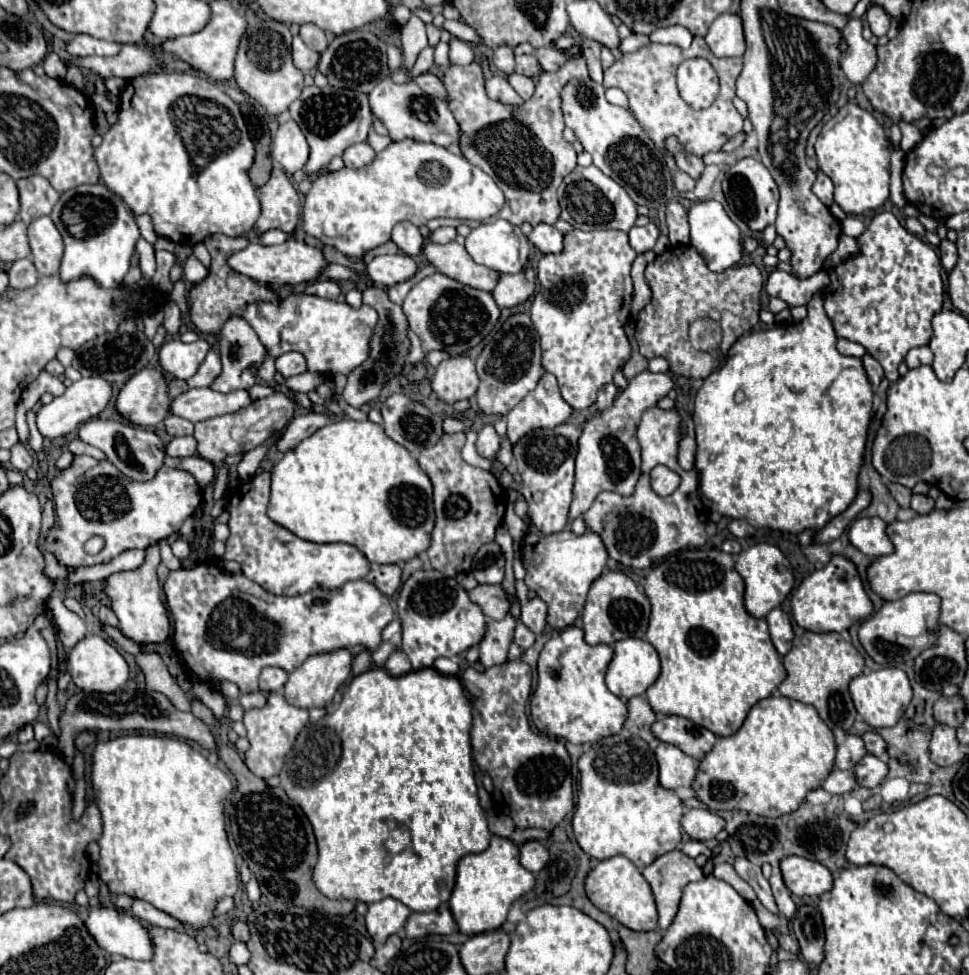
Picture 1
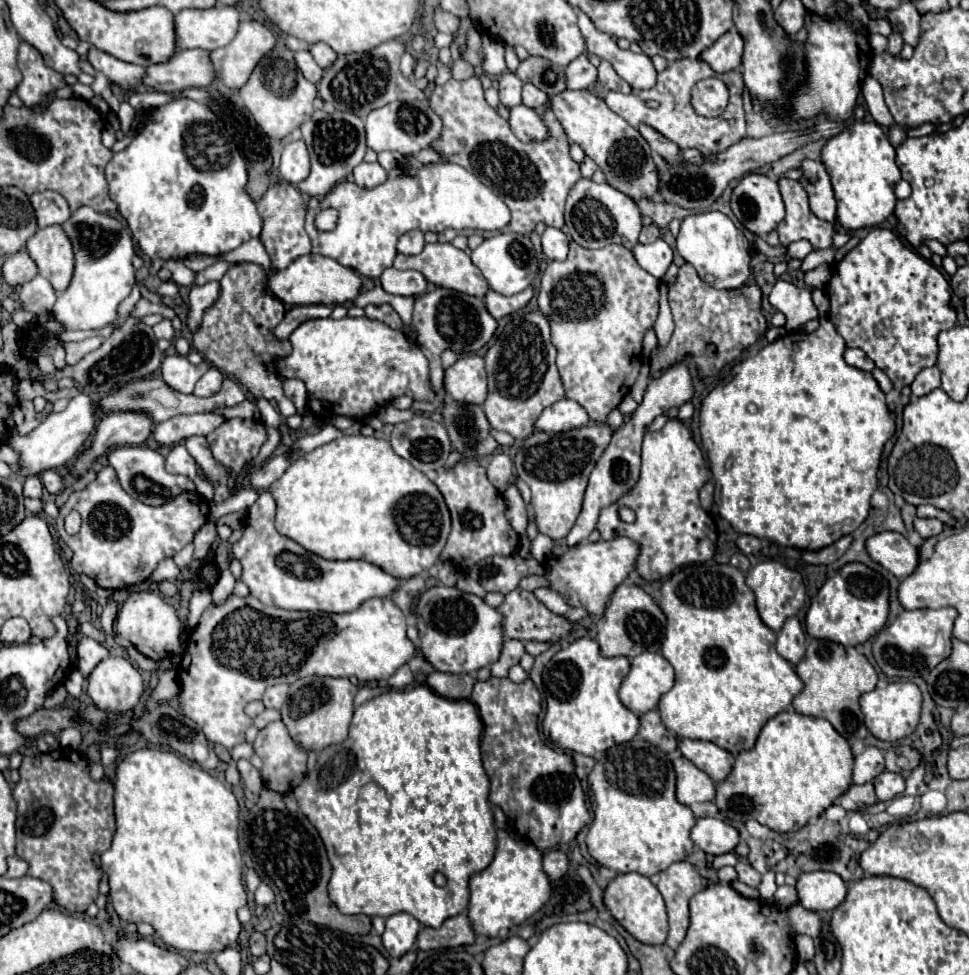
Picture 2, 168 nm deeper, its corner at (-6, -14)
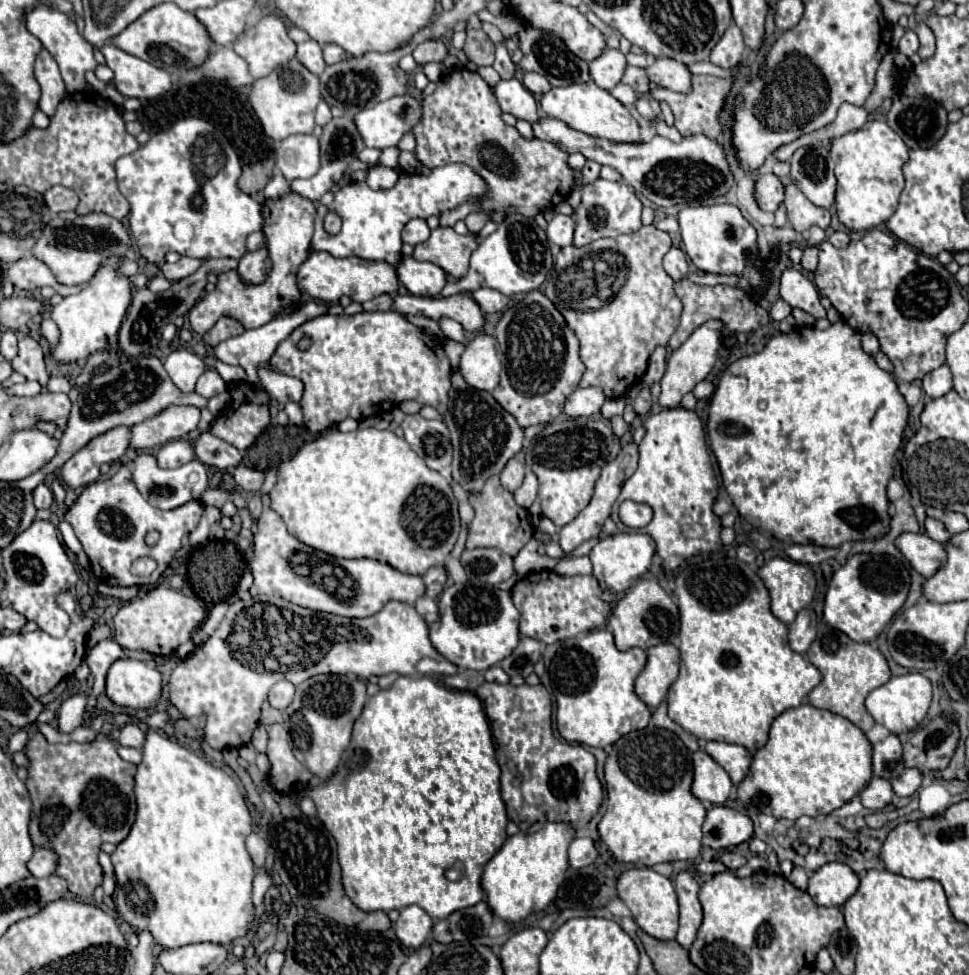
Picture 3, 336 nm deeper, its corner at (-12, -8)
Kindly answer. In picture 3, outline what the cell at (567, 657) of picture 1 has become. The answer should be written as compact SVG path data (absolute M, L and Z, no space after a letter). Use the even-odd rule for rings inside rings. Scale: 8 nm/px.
M590 630L584 636L564 640L548 668L552 690L558 704L556 726L558 726L560 736L566 742L578 742L586 746L604 748L604 746L614 744L618 738L622 738L624 734L632 730L646 728L652 712L634 692L634 680L642 672L644 666L646 666L646 652L642 648L630 648L626 652L618 650L610 630Z

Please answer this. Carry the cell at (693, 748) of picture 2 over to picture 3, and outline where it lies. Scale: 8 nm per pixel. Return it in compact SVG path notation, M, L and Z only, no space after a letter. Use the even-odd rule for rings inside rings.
M708 742L704 750L730 774L734 786L738 786L744 780L752 764L752 754L744 746L728 742Z

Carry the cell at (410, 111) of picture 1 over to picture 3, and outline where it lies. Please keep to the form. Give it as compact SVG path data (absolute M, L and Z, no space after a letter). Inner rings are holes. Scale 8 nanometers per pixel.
M394 96L370 110L358 112L354 116L354 124L368 148L384 150L388 146L396 146L420 116L420 100L412 96Z

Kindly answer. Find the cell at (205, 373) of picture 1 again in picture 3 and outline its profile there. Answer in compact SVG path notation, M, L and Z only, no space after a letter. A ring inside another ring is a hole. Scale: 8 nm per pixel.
M214 368L206 370L196 382L196 394L204 396L204 398L212 398L220 392L226 392L226 382L222 380L222 376Z

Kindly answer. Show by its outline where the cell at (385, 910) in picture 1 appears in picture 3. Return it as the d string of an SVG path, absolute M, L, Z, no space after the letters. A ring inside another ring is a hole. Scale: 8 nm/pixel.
M406 906L394 922L394 932L406 948L420 948L432 932L434 920L420 906Z

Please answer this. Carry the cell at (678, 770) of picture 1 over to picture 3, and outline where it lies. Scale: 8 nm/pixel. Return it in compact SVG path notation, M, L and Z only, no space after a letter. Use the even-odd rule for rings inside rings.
M704 750L694 752L694 784L692 794L703 801L706 810L712 804L724 804L732 794L732 780L728 772Z

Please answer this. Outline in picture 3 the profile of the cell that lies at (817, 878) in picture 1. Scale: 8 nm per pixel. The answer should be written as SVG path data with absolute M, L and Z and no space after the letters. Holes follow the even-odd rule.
M828 862L818 868L808 882L808 894L818 906L844 906L858 890L858 874L844 862Z

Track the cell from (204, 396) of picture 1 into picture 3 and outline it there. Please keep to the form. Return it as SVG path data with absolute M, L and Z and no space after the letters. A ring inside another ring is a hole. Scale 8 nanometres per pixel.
M168 406L152 418L130 428L132 450L152 450L166 442L184 438L198 426L200 410L194 406Z

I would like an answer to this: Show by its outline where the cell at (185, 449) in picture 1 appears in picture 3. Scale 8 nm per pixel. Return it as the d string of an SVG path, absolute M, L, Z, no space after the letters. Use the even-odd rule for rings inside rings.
M186 440L168 442L156 452L156 460L160 468L174 468L174 466L190 462L192 458L194 458L194 448Z

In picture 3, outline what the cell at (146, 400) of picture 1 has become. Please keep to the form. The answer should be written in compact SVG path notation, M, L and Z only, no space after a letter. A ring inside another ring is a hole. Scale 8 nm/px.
M126 426L108 430L106 434L92 438L58 472L62 484L76 490L96 482L100 474L100 466L116 462L126 452L128 440L130 440L130 428Z

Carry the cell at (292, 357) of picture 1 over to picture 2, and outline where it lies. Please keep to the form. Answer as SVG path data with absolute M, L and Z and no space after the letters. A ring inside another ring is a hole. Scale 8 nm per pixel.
M290 378L290 380L284 380L284 394L296 404L298 408L298 414L304 414L306 412L306 402L308 402L308 390L304 386L302 380L298 378Z

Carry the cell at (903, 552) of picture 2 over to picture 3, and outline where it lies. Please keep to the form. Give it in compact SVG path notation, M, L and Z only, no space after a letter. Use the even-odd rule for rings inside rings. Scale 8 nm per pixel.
M902 534L896 544L912 568L918 570L924 578L932 578L946 562L944 546L926 534Z

